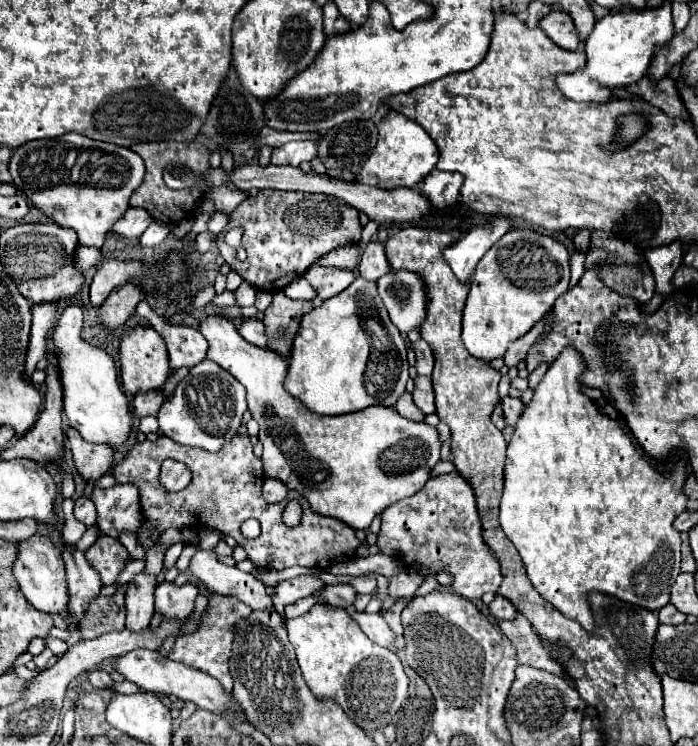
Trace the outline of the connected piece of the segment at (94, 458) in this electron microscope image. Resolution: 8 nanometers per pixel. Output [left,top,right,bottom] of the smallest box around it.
[68,429,114,498]

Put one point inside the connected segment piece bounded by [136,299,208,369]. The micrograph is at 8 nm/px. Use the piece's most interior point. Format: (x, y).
(186, 347)

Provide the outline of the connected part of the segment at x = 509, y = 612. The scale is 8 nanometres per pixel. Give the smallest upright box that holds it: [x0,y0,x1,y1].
[490,595,516,619]

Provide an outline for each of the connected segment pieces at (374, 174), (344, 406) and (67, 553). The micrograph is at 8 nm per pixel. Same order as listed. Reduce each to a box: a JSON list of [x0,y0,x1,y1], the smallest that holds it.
[[356,113,438,189],[284,277,406,415],[62,547,102,621]]

